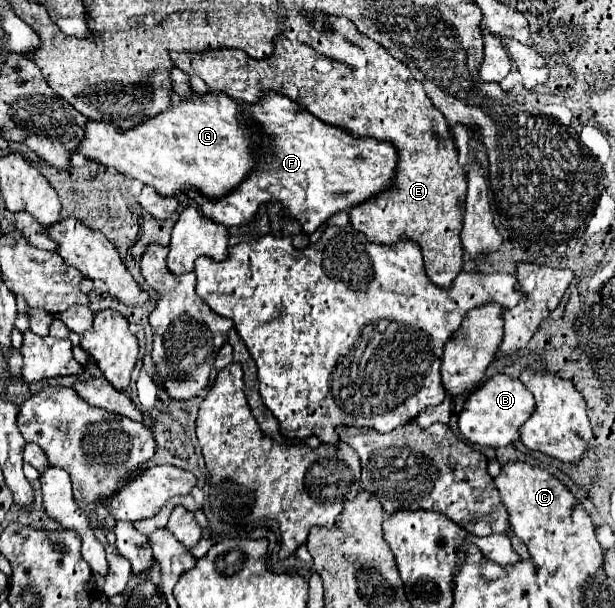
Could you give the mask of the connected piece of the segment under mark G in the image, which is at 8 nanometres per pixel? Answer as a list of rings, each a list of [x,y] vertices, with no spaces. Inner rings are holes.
[[[191,91],[189,99],[181,99],[179,103],[171,105],[163,113],[145,119],[137,127],[131,129],[119,129],[113,123],[105,121],[87,121],[85,123],[85,137],[77,145],[77,153],[85,155],[87,159],[93,159],[101,165],[109,165],[117,169],[125,177],[139,179],[145,185],[151,185],[157,189],[157,193],[173,193],[179,195],[181,189],[195,187],[207,197],[223,197],[233,187],[237,187],[243,177],[247,177],[255,167],[255,147],[257,133],[251,131],[247,123],[243,123],[241,105],[227,97],[225,93],[205,93],[197,95]]]

